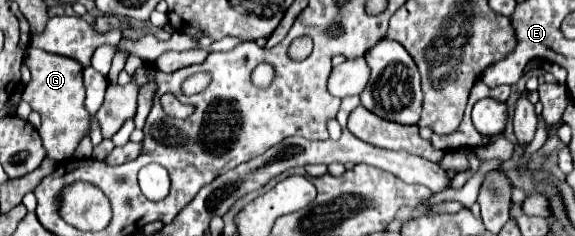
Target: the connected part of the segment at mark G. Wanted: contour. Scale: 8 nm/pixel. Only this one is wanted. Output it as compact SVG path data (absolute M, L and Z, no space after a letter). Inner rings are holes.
M28 47L24 63L30 67L32 79L22 91L22 101L28 101L30 107L38 111L42 117L42 125L38 133L48 151L48 157L54 161L70 159L82 137L86 137L92 129L92 115L84 107L84 97L86 97L86 89L82 81L84 67L76 59L46 53L36 47Z

